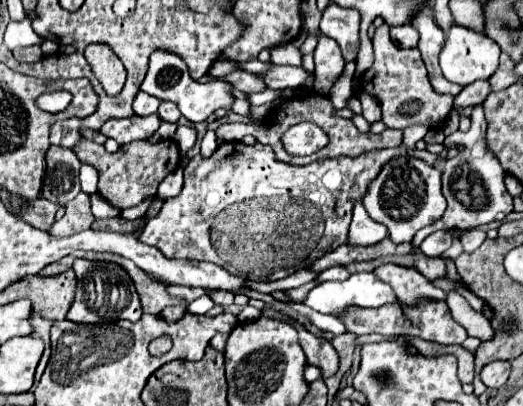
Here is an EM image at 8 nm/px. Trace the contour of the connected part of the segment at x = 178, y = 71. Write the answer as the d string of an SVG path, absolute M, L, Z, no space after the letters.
M156 52L150 58L150 66L148 66L148 74L140 86L142 92L156 96L158 100L168 100L168 102L176 102L178 110L182 112L184 118L188 118L190 122L204 122L210 114L214 114L218 108L230 110L234 96L230 94L232 86L220 80L212 80L206 84L198 84L196 80L190 78L188 74L188 66L182 62L182 58L178 58L176 54L168 54L168 52Z

